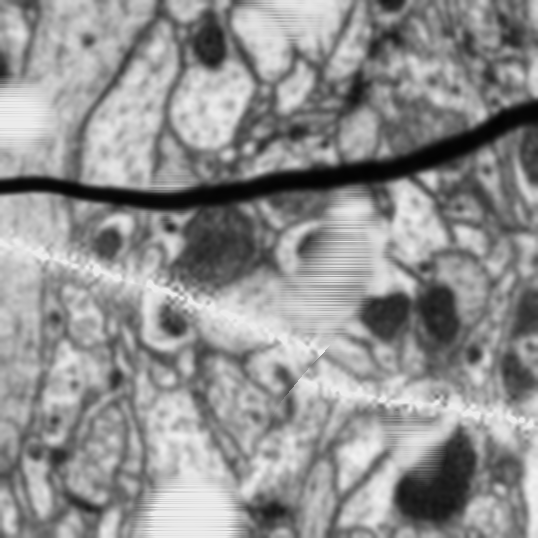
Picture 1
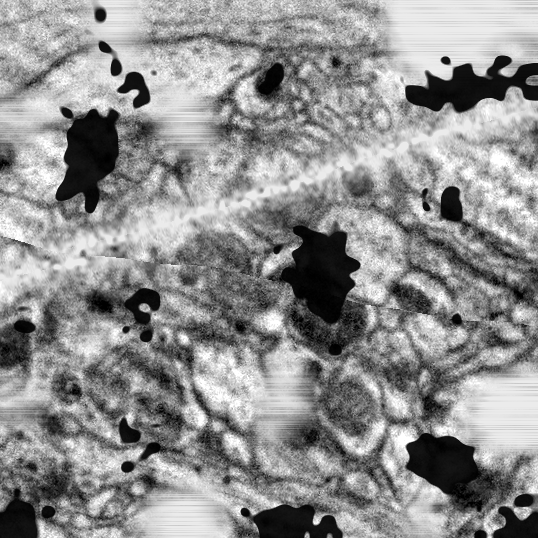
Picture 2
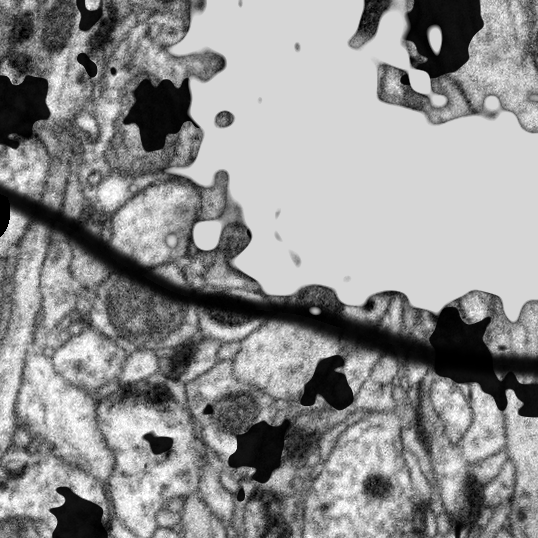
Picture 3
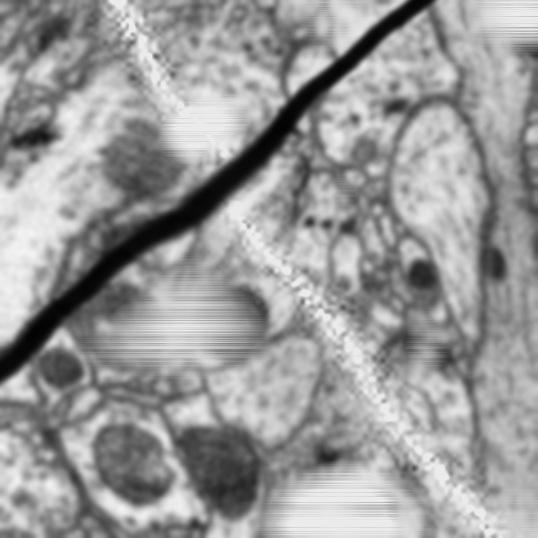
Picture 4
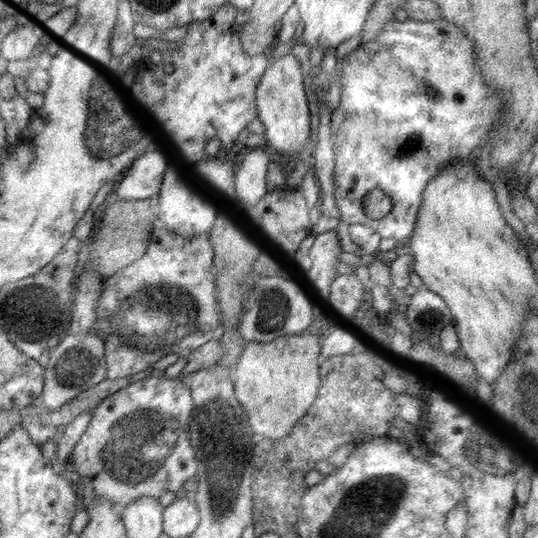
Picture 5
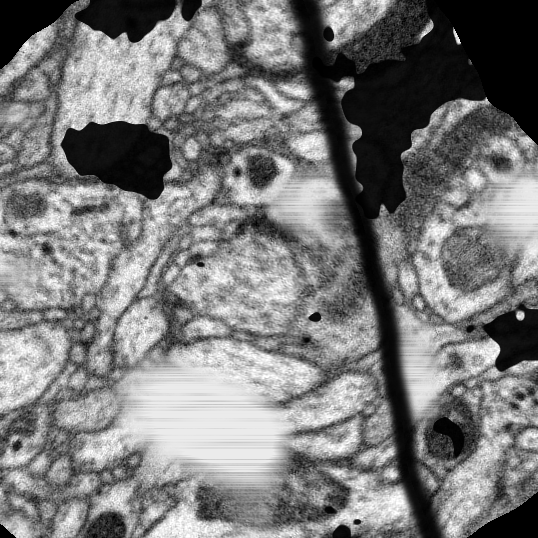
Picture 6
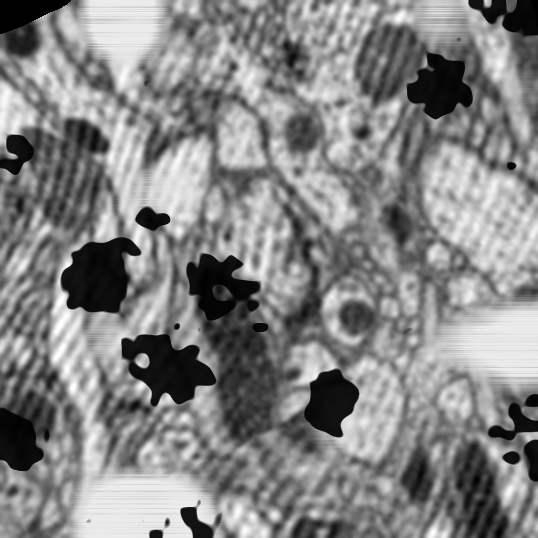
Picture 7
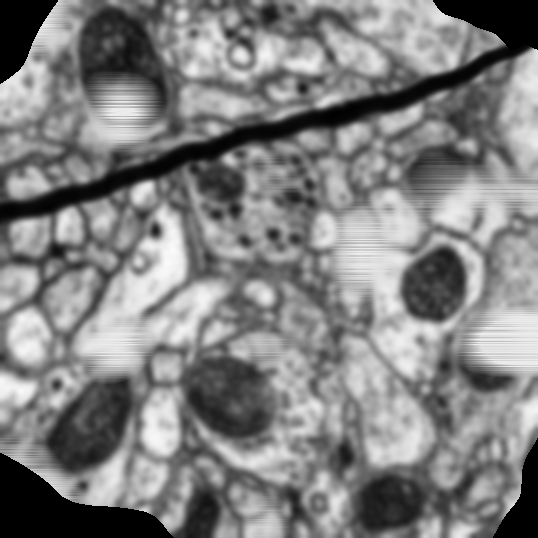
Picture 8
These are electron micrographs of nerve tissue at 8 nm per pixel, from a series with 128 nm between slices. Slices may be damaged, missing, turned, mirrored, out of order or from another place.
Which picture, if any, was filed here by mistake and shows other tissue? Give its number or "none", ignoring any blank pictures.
8

